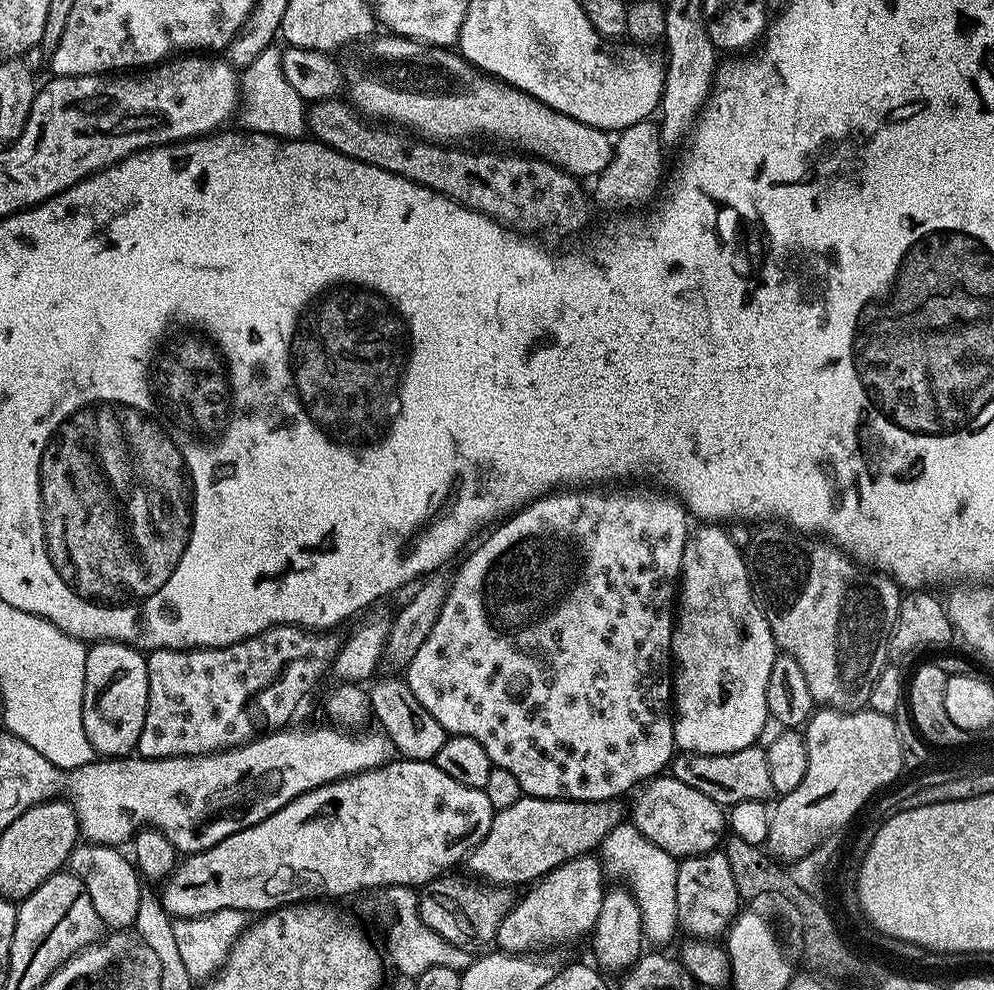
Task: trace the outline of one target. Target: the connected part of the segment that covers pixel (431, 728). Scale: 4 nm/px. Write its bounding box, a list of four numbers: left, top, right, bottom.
[368,676,446,761]

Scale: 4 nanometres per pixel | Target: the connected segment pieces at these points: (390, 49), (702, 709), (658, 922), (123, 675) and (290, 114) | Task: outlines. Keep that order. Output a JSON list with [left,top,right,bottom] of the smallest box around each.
[[346,34,614,178],[672,522,778,754],[598,822,678,946],[82,640,148,758],[240,44,308,139]]

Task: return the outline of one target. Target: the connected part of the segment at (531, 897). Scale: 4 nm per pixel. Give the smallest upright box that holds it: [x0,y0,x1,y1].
[495,854,606,954]

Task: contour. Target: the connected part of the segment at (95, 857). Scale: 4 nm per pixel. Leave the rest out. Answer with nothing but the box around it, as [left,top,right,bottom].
[67,842,142,930]

